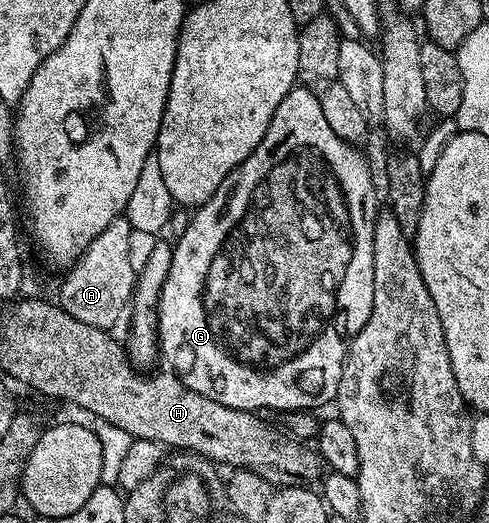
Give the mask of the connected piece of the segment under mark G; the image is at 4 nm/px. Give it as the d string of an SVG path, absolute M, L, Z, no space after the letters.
M294 87L288 92L286 99L278 103L278 111L274 111L266 127L266 135L262 135L262 143L258 143L256 150L237 169L230 171L226 179L222 179L218 191L214 191L205 205L193 212L196 214L189 219L184 234L174 241L170 273L166 275L156 308L160 352L163 360L168 360L167 368L186 383L190 391L198 391L198 395L206 395L206 399L214 399L214 403L226 403L226 407L249 411L316 411L327 401L328 404L335 402L348 343L358 335L358 331L362 331L362 327L366 327L366 319L370 319L370 311L374 307L374 223L378 206L372 169L357 146L334 135L330 123L326 123L322 115L319 96L308 89L311 88Z

